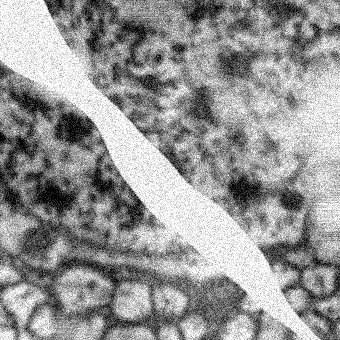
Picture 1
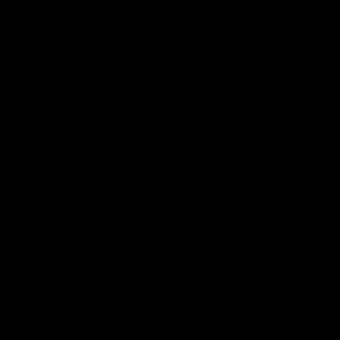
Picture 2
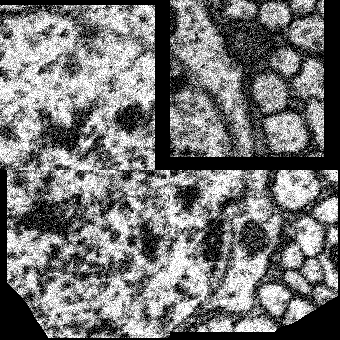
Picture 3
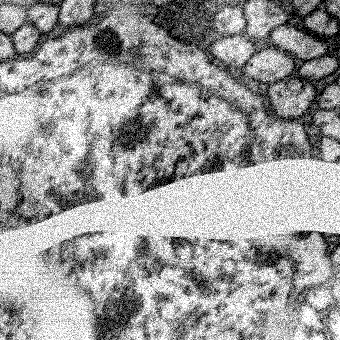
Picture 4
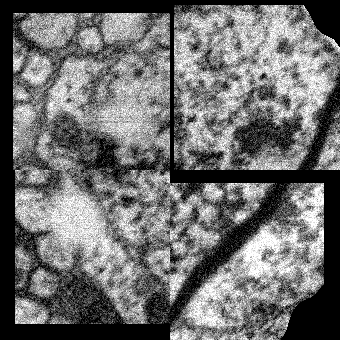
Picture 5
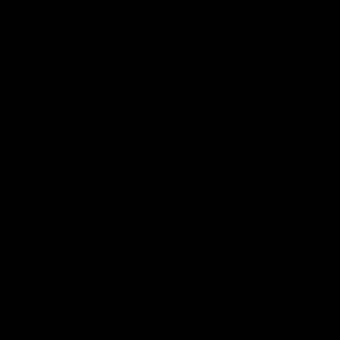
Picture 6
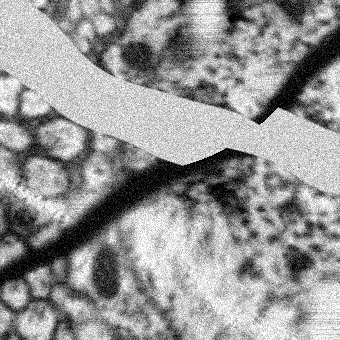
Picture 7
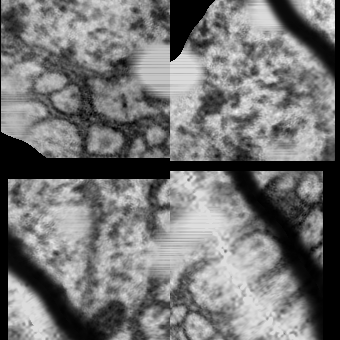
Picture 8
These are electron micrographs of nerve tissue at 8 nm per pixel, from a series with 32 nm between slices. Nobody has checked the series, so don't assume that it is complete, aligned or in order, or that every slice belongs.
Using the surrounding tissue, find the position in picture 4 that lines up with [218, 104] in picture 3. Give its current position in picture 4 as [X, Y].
[199, 84]

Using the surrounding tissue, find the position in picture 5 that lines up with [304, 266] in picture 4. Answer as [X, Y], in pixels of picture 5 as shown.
[83, 81]

